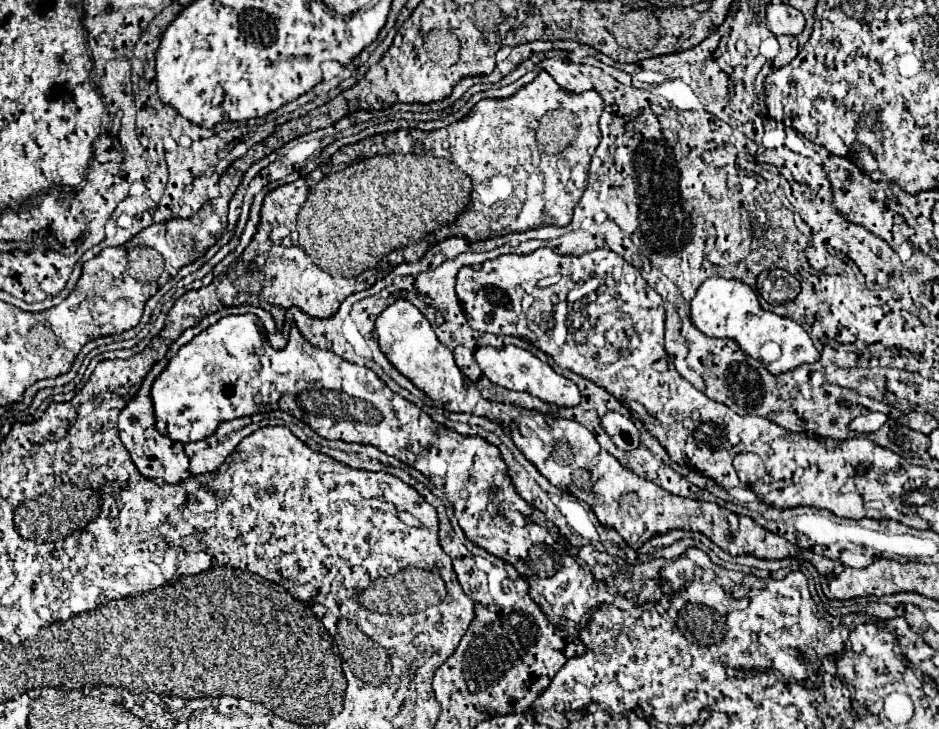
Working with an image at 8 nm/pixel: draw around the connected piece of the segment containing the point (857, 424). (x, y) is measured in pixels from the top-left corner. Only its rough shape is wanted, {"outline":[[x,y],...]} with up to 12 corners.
{"outline":[[870,412],[848,424],[852,432],[876,432],[888,420],[882,412]]}

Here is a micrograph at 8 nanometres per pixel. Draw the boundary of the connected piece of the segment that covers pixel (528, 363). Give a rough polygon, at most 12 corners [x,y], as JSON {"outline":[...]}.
{"outline":[[482,346],[476,362],[492,384],[548,404],[574,406],[574,382],[518,346]]}

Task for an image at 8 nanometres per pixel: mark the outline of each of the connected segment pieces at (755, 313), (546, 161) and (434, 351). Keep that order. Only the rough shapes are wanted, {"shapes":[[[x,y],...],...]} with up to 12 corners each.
{"shapes":[[[708,278],[690,308],[700,332],[736,340],[772,374],[816,362],[800,324],[762,310],[738,280]],[[542,70],[436,132],[396,130],[346,160],[430,154],[470,204],[420,240],[568,226],[602,138],[596,90]],[[396,300],[376,320],[384,356],[438,408],[466,384],[426,316]]]}

